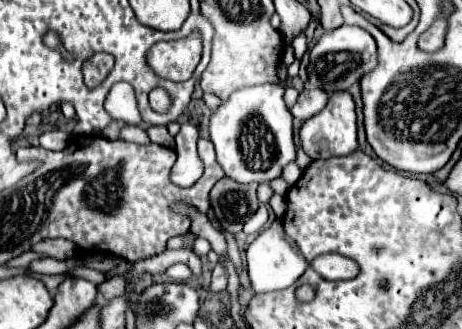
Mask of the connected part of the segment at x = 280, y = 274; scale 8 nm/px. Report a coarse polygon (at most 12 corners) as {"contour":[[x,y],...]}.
{"contour":[[275,220],[247,248],[253,292],[289,288],[301,250]]}

